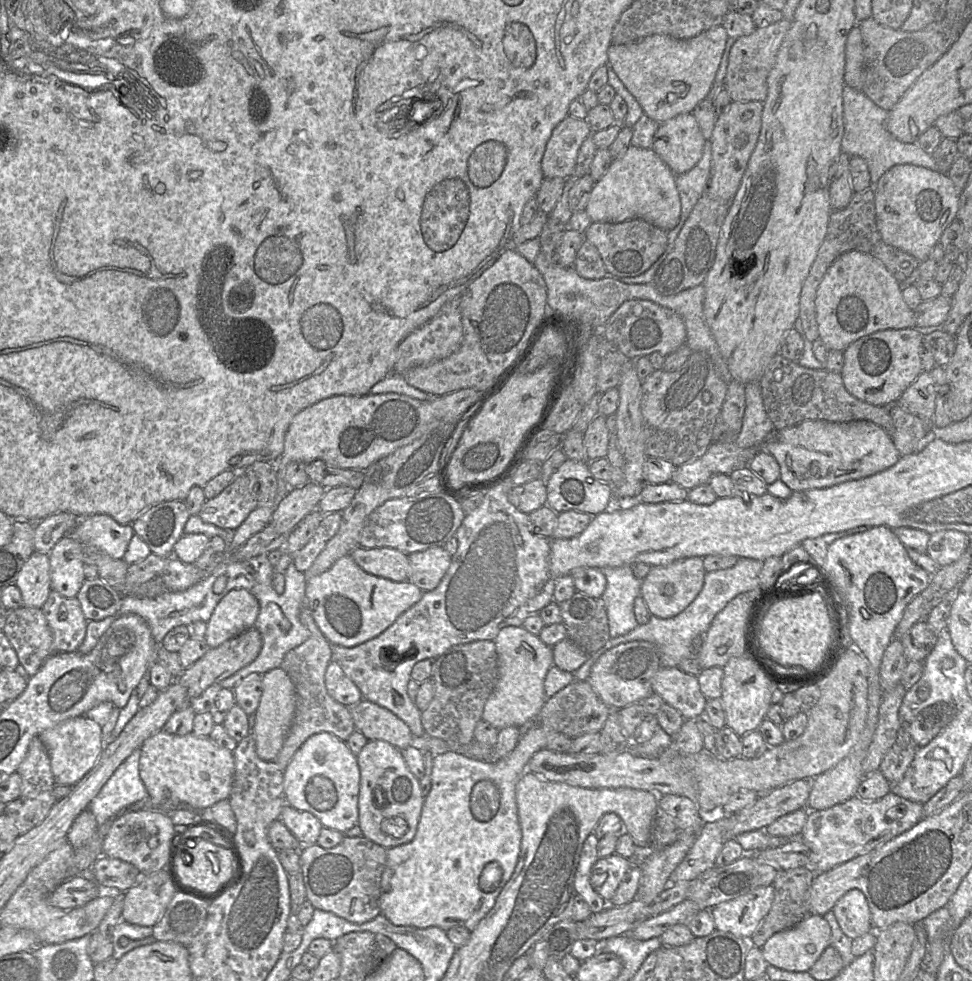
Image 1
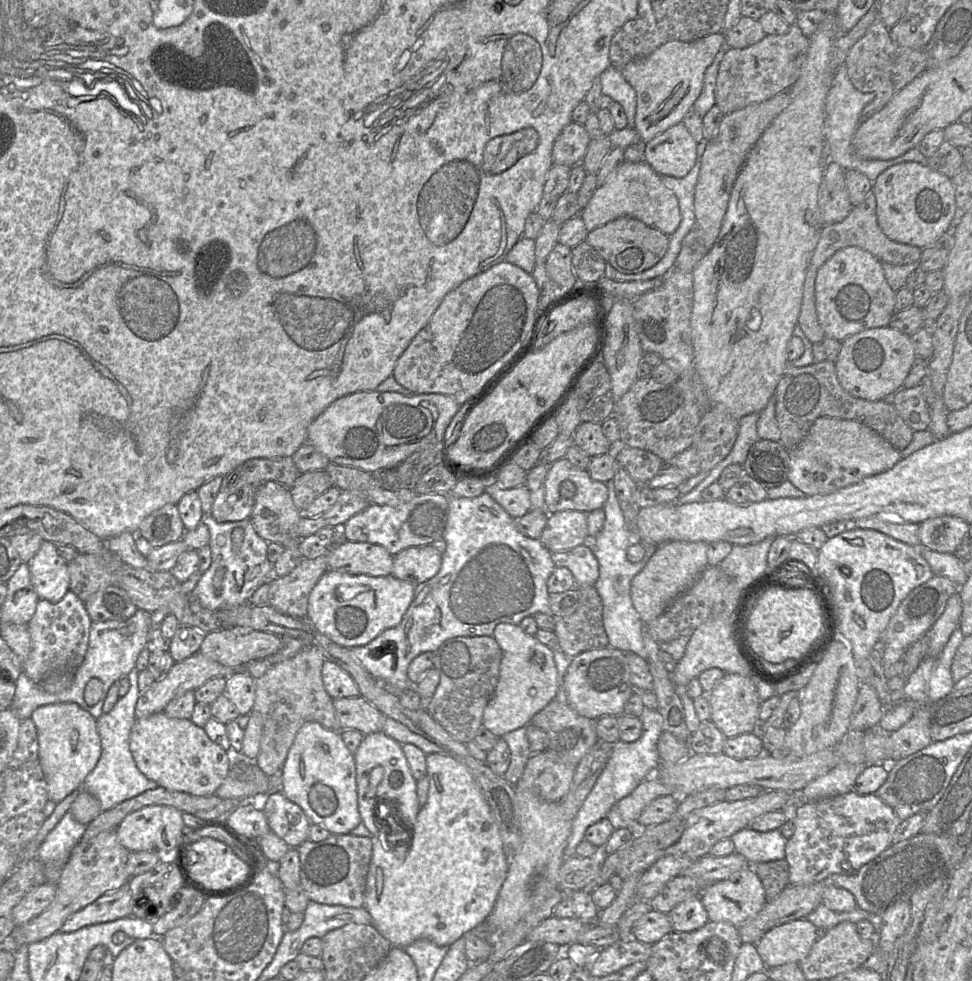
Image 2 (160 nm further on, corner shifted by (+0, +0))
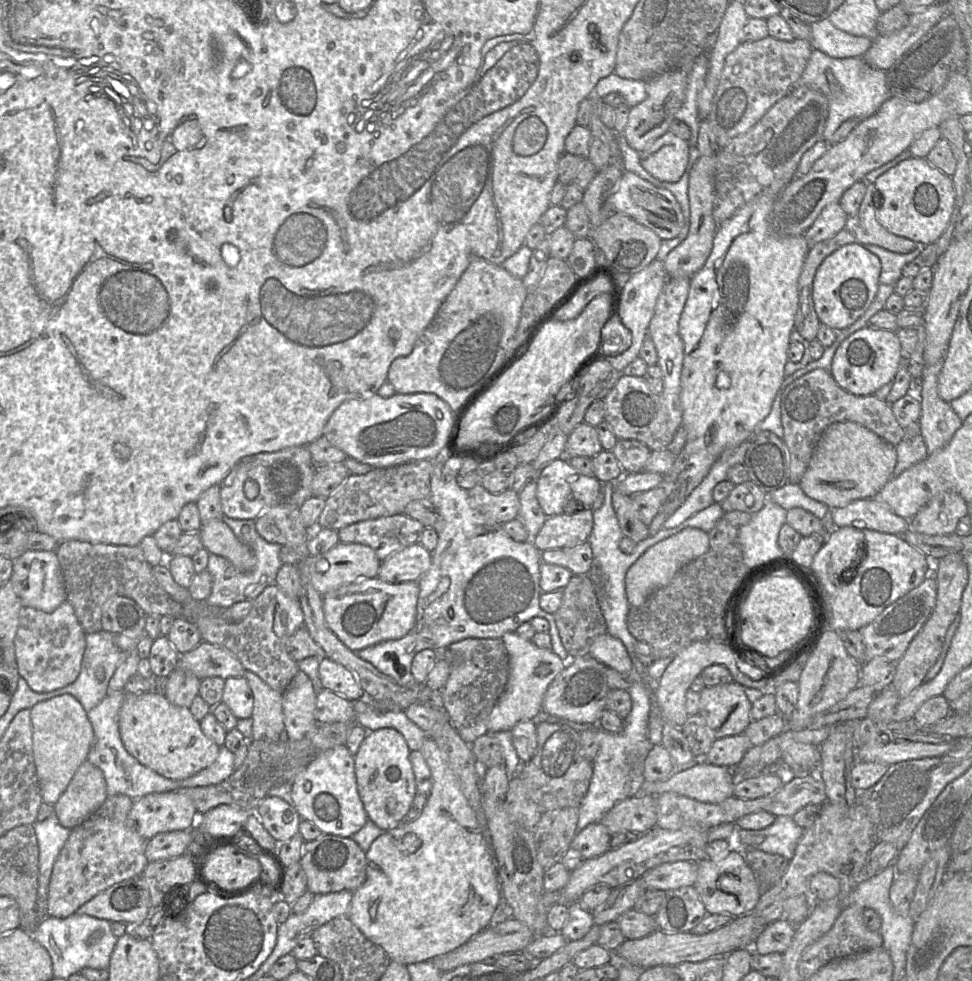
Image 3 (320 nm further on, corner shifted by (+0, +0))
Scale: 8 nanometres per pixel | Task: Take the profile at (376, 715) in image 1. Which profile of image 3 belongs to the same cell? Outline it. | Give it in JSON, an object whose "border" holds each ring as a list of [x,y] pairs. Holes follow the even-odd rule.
{"border":[[[327,689],[317,691],[314,716],[318,724],[336,722],[356,724],[354,703]]]}

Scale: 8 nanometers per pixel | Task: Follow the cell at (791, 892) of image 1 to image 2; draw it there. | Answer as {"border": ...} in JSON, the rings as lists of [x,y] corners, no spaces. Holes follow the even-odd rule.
{"border":[[[787,860],[750,864],[761,880],[767,901],[775,899],[789,884],[790,869]]]}

